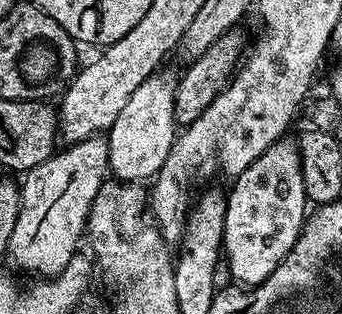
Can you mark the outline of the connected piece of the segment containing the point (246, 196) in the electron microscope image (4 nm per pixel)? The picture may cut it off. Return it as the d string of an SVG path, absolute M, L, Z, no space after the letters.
M278 140L248 170L233 177L230 192L225 193L226 213L222 251L224 264L230 267L235 285L253 286L264 282L284 262L284 258L297 242L306 223L308 201L304 190L302 163L298 153L298 140Z

